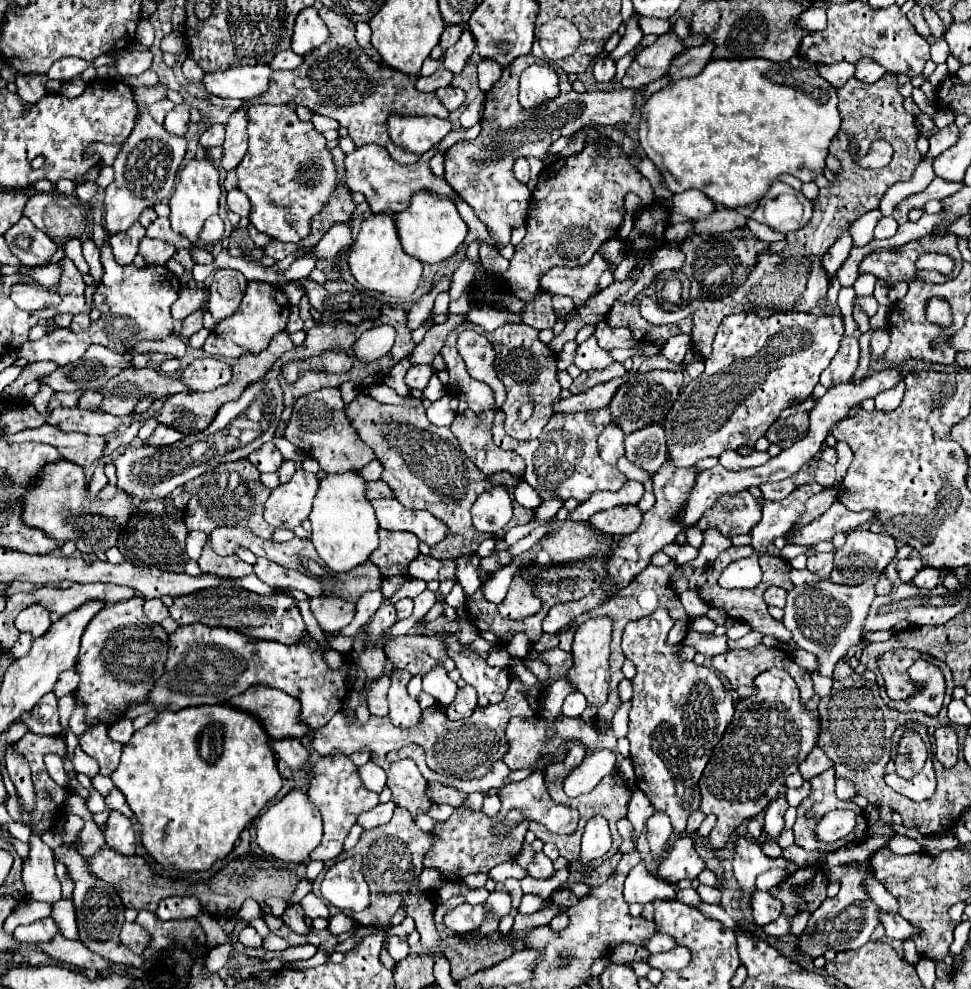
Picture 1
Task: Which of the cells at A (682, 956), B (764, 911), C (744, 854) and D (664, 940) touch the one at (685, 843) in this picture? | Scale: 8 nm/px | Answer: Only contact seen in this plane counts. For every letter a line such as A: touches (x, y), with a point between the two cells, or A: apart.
A: apart
B: apart
C: apart
D: apart

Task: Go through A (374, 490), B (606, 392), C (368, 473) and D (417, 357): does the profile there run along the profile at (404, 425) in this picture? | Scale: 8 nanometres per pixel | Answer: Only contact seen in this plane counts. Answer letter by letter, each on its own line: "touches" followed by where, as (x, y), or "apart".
A: touches (388, 485)
B: apart
C: touches (381, 467)
D: apart

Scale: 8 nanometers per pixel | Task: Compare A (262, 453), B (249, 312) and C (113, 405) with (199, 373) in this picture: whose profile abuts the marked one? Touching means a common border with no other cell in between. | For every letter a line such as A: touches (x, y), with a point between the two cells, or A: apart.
A: apart
B: touches (221, 358)
C: touches (185, 384)

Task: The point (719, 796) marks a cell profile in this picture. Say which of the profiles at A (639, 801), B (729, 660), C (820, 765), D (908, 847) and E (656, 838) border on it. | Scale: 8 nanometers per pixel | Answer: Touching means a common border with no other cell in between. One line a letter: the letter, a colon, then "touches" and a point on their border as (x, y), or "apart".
A: apart
B: touches (787, 673)
C: touches (805, 757)
D: apart
E: apart

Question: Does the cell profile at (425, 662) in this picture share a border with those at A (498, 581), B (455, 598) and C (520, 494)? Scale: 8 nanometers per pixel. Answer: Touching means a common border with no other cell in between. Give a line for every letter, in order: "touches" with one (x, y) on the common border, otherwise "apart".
A: apart
B: apart
C: apart

